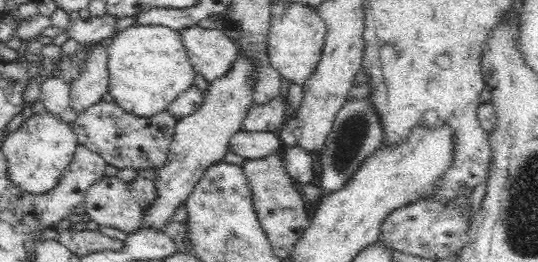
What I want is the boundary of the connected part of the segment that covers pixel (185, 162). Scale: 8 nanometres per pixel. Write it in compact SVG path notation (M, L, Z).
M238 48L231 68L209 83L201 108L191 116L178 119L167 158L163 166L155 170L155 180L152 182L155 184L156 197L146 209L142 209L141 227L163 231L165 224L174 220L177 206L184 205L185 200L193 194L205 170L225 158L231 136L239 132L242 120L254 106L251 72L255 65L243 52L242 48Z

